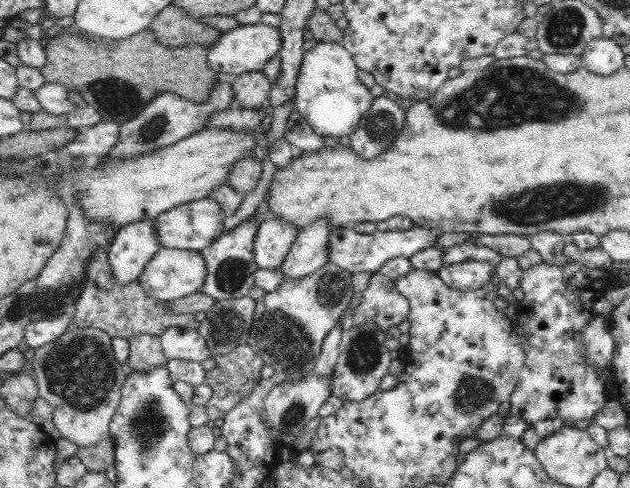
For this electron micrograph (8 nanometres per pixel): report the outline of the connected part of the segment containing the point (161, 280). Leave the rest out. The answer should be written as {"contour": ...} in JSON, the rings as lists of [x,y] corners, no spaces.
{"contour":[[[163,248],[145,267],[145,273],[138,279],[146,292],[159,300],[177,300],[185,296],[202,293],[208,276],[207,262],[201,252]]]}

